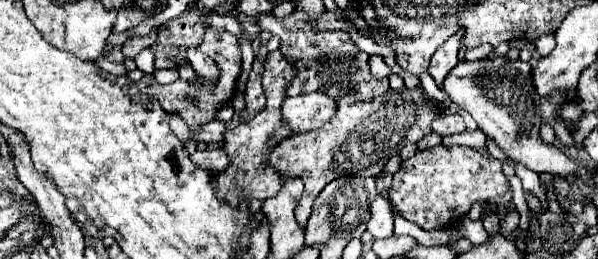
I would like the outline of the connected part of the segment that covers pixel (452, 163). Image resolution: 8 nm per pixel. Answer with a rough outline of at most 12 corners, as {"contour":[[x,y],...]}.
{"contour":[[467,146],[417,150],[391,204],[425,230],[505,194],[495,158]]}

